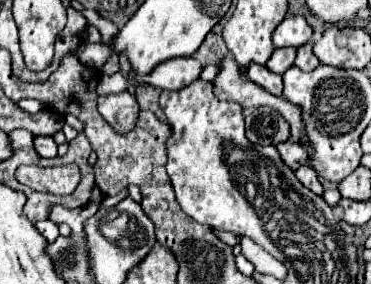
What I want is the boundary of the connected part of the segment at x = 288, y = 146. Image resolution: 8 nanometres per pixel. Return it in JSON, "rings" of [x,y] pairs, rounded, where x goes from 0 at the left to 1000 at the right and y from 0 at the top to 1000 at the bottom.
{"rings":[[[771,493],[771,500],[749,507],[744,521],[749,521],[760,563],[765,563],[787,599],[798,599],[803,585],[814,585],[814,577],[830,563],[825,528],[819,528],[809,507],[792,507],[787,493]]]}

